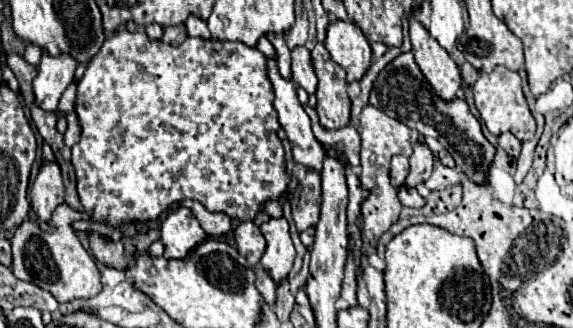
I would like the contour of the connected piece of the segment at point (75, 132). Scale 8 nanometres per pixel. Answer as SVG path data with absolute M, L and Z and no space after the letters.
M71 112L71 114L67 114L67 122L69 122L69 128L67 128L67 132L63 134L63 140L65 140L65 146L75 146L77 144L77 140L81 138L81 128L79 128L79 120L77 120L77 114L75 112Z

